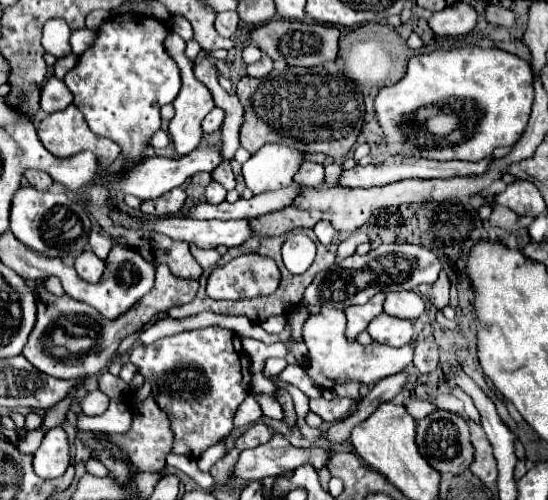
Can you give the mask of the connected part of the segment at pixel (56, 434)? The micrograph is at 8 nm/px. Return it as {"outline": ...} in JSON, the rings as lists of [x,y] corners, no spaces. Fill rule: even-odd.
{"outline":[[[61,427],[49,429],[41,441],[41,447],[33,455],[33,469],[41,479],[61,477],[71,463],[67,435]]]}

